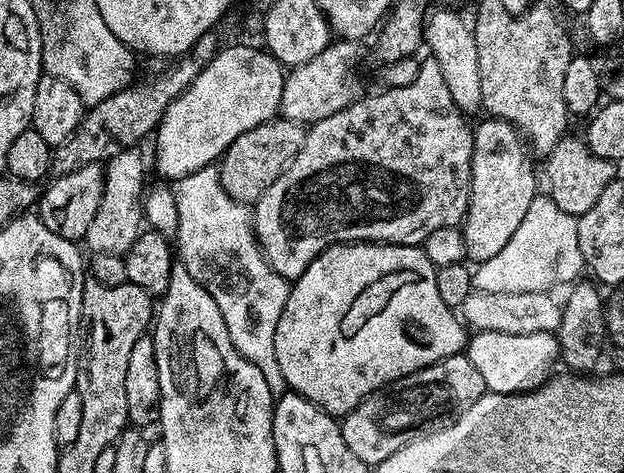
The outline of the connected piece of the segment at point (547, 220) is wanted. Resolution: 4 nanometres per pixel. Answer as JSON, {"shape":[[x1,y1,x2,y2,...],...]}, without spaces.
{"shape":[[535,195,528,214,516,234,488,262,473,269,473,291,488,294,550,292,553,284,569,285,583,275,584,265,578,241,578,217,560,210,549,195]]}

